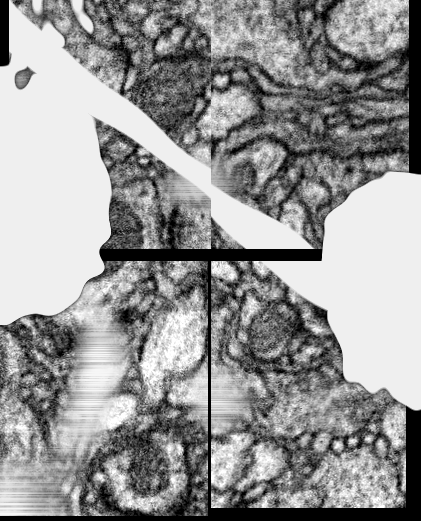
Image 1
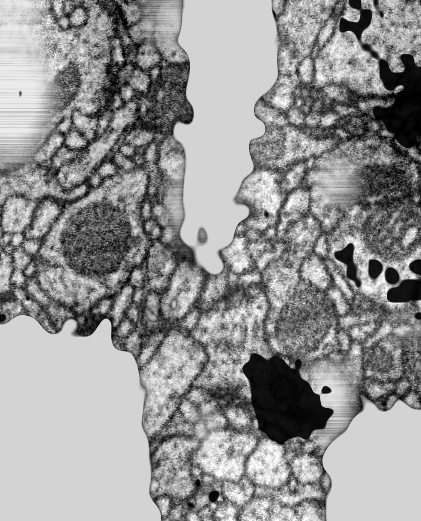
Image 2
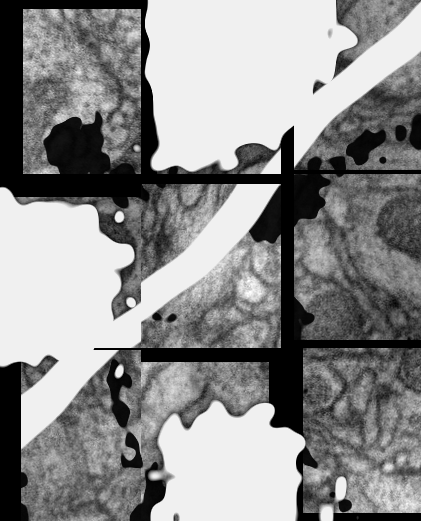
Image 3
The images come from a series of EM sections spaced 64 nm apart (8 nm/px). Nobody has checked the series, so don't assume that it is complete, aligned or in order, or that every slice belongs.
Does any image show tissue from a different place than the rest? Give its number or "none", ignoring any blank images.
none

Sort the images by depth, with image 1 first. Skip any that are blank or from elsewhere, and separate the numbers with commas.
1, 3, 2

